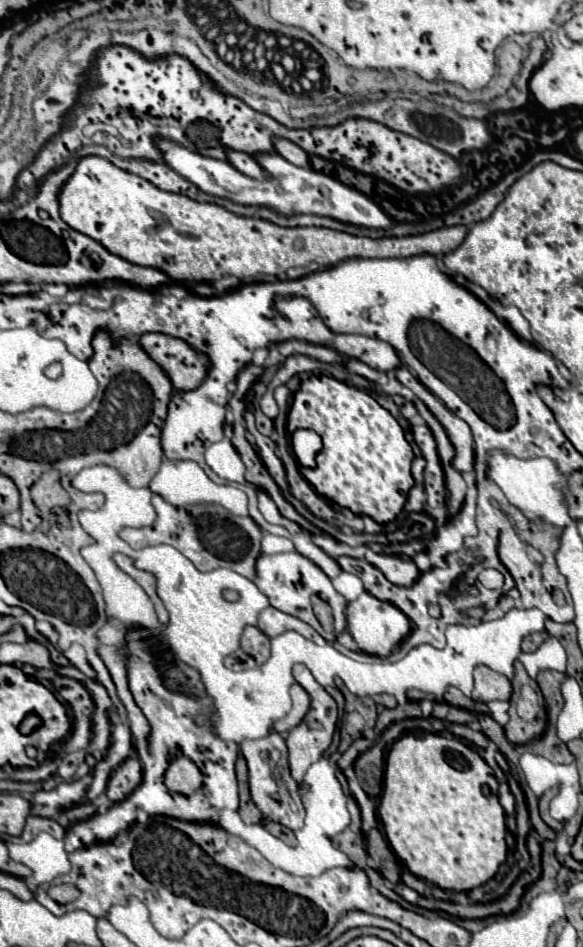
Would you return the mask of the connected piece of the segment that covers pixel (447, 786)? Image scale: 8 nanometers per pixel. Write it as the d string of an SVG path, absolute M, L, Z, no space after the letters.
M407 734L402 736L394 743L394 747L390 749L388 757L386 757L386 779L384 779L384 791L382 791L378 815L384 823L384 831L386 839L390 843L390 847L394 849L396 857L406 863L406 867L416 875L416 877L424 877L426 881L432 881L434 885L438 885L440 889L446 891L470 891L474 887L484 885L488 879L494 877L494 867L500 867L506 861L506 817L504 817L504 809L498 801L498 781L494 777L494 771L488 767L488 763L468 745L464 745L460 739L448 739L442 735L424 735L424 737Z

